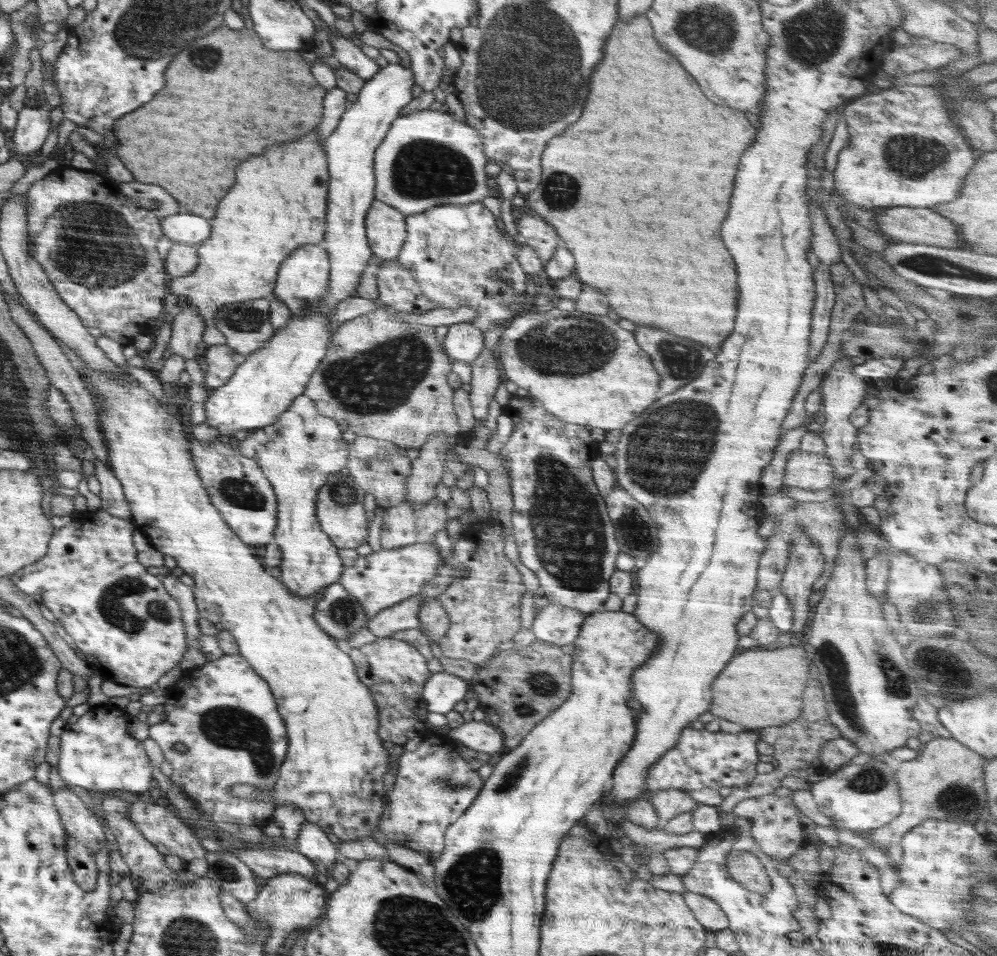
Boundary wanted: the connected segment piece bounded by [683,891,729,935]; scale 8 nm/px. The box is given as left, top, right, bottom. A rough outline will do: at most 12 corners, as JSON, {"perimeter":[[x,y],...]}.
{"perimeter":[[685,891],[683,899],[696,920],[712,935],[728,928],[718,902]]}

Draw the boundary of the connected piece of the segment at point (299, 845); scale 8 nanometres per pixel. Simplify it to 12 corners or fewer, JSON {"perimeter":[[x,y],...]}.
{"perimeter":[[306,821],[292,849],[329,877],[337,850],[326,832]]}

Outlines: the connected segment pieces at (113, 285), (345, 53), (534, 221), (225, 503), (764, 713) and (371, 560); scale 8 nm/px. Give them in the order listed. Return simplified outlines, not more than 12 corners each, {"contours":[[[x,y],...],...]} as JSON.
{"contours":[[[96,170],[33,182],[29,252],[123,347],[170,279],[159,218]],[[332,34],[334,58],[356,76],[370,80],[380,65],[350,42]],[[522,210],[518,234],[543,263],[561,245],[556,230],[538,213]],[[190,439],[192,465],[226,524],[252,547],[274,538],[278,500],[228,443]],[[803,646],[750,648],[710,688],[710,709],[778,727],[804,706]],[[430,543],[380,549],[338,583],[369,621],[422,591],[444,559]]]}

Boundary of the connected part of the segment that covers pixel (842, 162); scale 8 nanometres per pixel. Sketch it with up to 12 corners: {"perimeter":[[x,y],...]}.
{"perimeter":[[938,87],[842,107],[834,188],[858,226],[960,196],[977,153]]}

